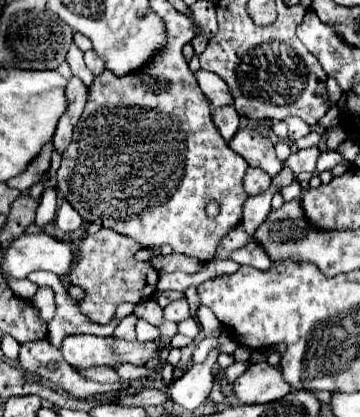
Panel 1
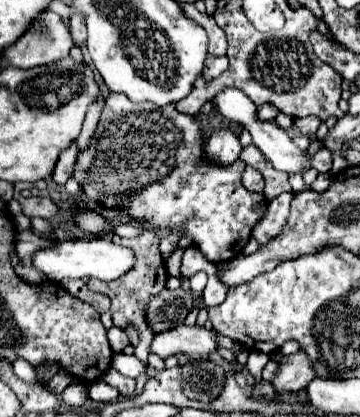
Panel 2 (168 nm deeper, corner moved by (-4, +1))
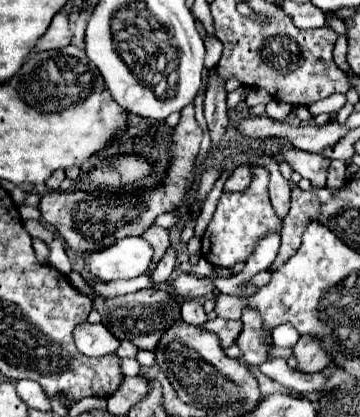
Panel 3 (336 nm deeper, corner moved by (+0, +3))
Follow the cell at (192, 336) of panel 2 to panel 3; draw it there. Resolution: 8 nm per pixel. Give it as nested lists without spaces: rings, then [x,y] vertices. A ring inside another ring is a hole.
[[[214,318],[214,320],[208,320],[202,328],[204,330],[210,330],[210,332],[216,332],[220,336],[222,348],[228,348],[240,336],[240,332],[242,332],[242,320],[222,320],[222,318]]]

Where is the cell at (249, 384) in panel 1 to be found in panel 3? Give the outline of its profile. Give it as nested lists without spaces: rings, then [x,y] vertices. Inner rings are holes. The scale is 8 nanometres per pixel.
[[[300,336],[298,344],[294,346],[294,356],[298,358],[300,372],[322,372],[326,370],[332,360],[326,356],[324,348],[314,340],[314,336]]]

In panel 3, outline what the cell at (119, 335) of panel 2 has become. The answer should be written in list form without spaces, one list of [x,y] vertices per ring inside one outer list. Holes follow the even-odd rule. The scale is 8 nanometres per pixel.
[[[82,322],[78,324],[78,328],[74,328],[74,342],[82,354],[96,358],[114,354],[114,350],[120,344],[102,324],[90,324],[90,322]]]

